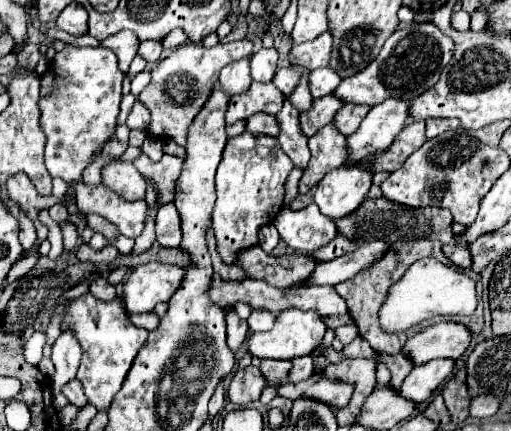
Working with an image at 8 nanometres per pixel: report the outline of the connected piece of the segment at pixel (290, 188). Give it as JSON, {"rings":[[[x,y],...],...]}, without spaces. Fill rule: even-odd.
{"rings":[[[293,168],[291,174],[287,176],[287,182],[285,182],[285,204],[287,206],[297,198],[297,182],[301,176],[303,176],[303,170],[299,168]]]}

